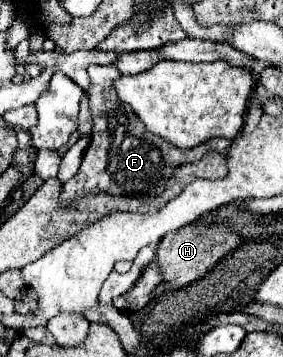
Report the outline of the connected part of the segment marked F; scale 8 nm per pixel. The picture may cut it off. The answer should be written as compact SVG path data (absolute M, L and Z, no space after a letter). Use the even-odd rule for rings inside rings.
M89 65L87 73L91 79L87 95L89 95L89 111L93 115L93 133L77 175L63 185L65 203L93 191L125 195L125 197L143 197L149 193L159 195L163 193L165 183L173 175L175 167L183 163L199 161L209 151L219 151L223 155L227 153L231 139L211 139L193 149L173 147L159 135L153 135L151 131L147 131L147 127L141 123L141 119L133 113L129 105L119 105L121 101L113 89L113 79L119 77L117 67Z

